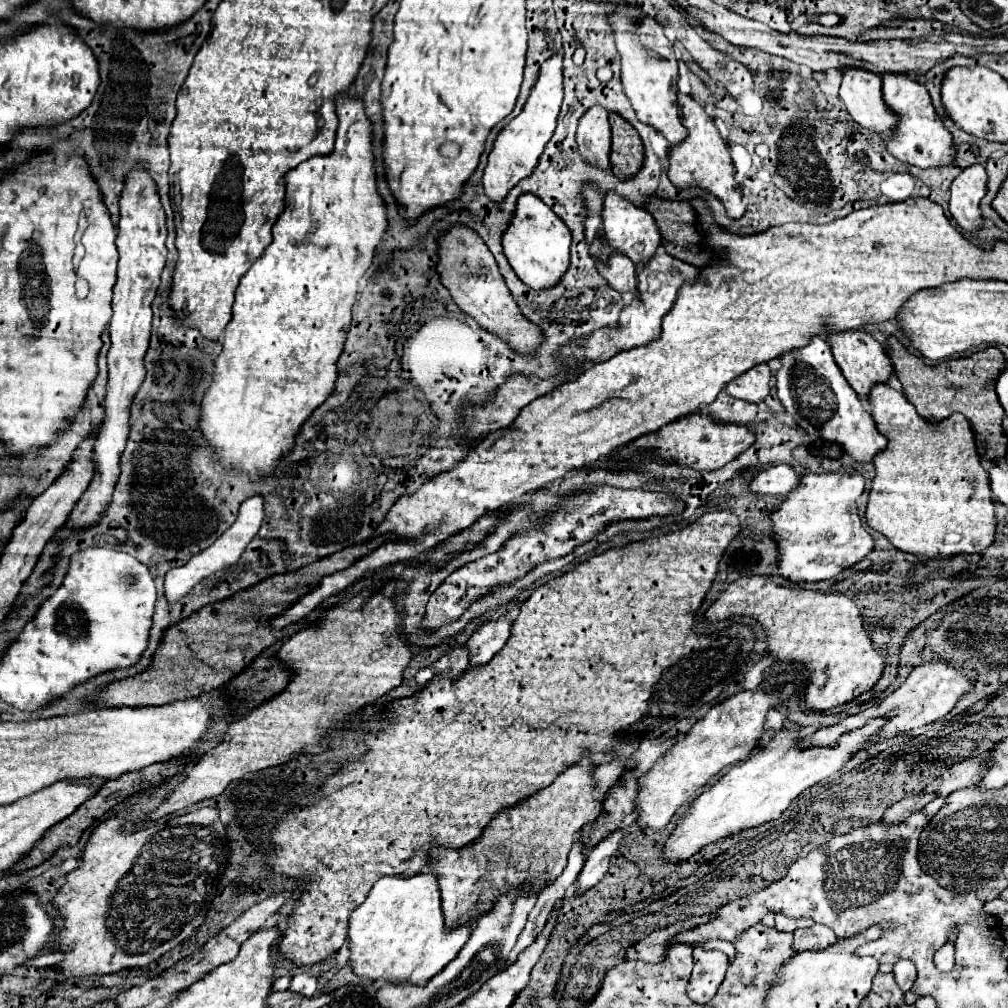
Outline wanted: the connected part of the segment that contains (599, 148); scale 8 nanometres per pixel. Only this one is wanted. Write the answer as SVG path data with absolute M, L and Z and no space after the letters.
M591 106L577 126L577 144L581 156L601 168L609 166L611 128L607 122L607 110L603 106Z

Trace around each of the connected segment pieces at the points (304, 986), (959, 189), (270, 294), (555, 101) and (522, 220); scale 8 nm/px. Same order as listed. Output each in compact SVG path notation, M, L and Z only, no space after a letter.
M305 972L295 974L293 980L291 980L289 990L295 990L295 992L299 992L303 996L313 996L317 992L317 978L315 976L309 976Z
M981 164L965 168L951 184L949 210L957 224L965 230L975 230L981 226L979 202L987 190L987 174Z
M339 92L335 98L335 110L339 118L339 128L337 128L337 140L335 148L327 156L313 156L305 162L301 162L297 168L289 170L283 176L285 182L285 210L279 214L279 220L273 224L273 242L269 248L263 252L263 256L249 268L249 272L241 278L241 284L235 292L235 304L233 304L233 318L225 328L223 334L223 350L217 358L215 364L215 374L213 374L213 384L207 390L203 404L201 404L201 432L207 438L207 442L217 450L217 458L231 468L247 470L253 480L257 480L263 472L271 472L277 464L277 460L287 454L293 446L295 434L299 426L311 416L311 412L333 392L333 384L337 380L337 360L343 352L343 342L345 334L351 324L351 306L355 304L355 296L359 290L359 280L367 272L367 268L373 264L375 248L381 242L383 234L387 232L387 204L383 196L377 190L377 174L375 174L375 156L373 156L373 122L365 114L365 102L357 94L349 92Z
M553 54L549 60L543 62L543 66L539 70L539 78L537 78L535 86L531 88L529 98L523 106L523 112L519 116L515 116L497 134L493 150L489 152L489 162L487 162L485 174L483 174L483 188L485 188L487 196L491 196L491 200L503 200L503 196L507 196L507 192L519 180L527 178L533 172L535 162L539 160L545 144L549 142L549 138L555 132L555 122L559 116L561 100L563 100L563 54Z
M525 192L517 198L515 212L507 228L503 230L503 252L515 270L515 274L531 288L543 290L557 284L567 270L569 264L569 244L571 232L569 228L551 212L547 204L543 204L531 192Z

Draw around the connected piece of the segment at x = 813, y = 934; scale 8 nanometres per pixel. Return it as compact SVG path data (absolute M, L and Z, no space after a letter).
M813 924L809 928L797 928L795 932L795 942L793 948L797 952L801 950L811 950L811 948L827 948L831 944L835 944L835 934L831 932L831 928L823 926L823 924Z

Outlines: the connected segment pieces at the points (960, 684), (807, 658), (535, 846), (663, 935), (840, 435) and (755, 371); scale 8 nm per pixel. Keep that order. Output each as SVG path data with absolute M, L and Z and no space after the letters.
M939 660L939 662L927 662L921 666L915 666L913 672L907 676L907 680L903 682L903 686L899 686L893 694L889 694L887 698L883 698L879 704L859 712L859 714L849 714L843 718L843 722L829 726L829 728L821 728L815 734L807 736L801 744L803 746L835 746L837 738L841 732L853 730L853 728L861 728L869 718L875 716L887 716L889 722L885 724L883 730L879 730L871 742L879 740L879 738L891 738L895 734L903 734L909 732L911 728L919 728L925 724L931 724L935 720L941 720L945 714L951 712L951 708L955 708L955 704L971 690L971 680L963 674L963 670L955 668L953 664Z
M741 576L731 582L719 600L705 612L707 620L725 620L729 616L753 616L757 618L767 634L769 654L779 660L803 662L809 668L809 686L805 690L805 704L809 710L831 710L845 702L851 702L859 694L871 690L885 670L885 658L879 648L873 646L869 626L863 622L861 612L853 598L843 592L815 592L795 586L777 586L769 576Z
M585 752L583 758L565 768L553 784L541 788L527 800L503 808L487 824L475 844L467 844L467 848L463 846L459 850L443 846L429 850L429 866L439 878L447 926L463 924L487 912L499 892L515 888L519 880L535 876L535 872L547 872L547 884L563 872L575 834L601 812L601 802L595 798L597 786L593 772L591 754Z
M699 916L699 918L689 918L685 922L675 922L667 928L661 928L661 930L655 930L651 932L649 936L645 936L643 940L631 944L629 948L625 948L623 952L623 960L639 960L639 962L647 962L647 964L653 964L653 962L659 962L663 958L663 952L667 950L667 944L669 944L669 936L673 936L675 932L681 932L681 930L687 930L687 928L693 928L695 924L701 924L703 920L709 920L711 916Z
M813 336L809 340L807 346L797 348L793 352L785 352L779 356L781 360L781 368L775 372L775 380L777 380L777 396L785 408L785 412L789 412L795 420L795 424L809 434L817 434L823 440L829 442L837 442L843 446L843 450L859 462L869 462L873 460L873 456L877 452L881 452L887 446L887 438L877 430L875 422L871 420L871 414L865 410L863 402L859 400L857 392L847 384L847 380L843 378L839 366L833 360L833 354L829 350L829 344L821 338L821 336Z
M759 364L753 366L751 370L747 370L745 374L737 376L735 380L731 380L725 390L739 398L739 400L747 400L747 402L763 402L765 396L769 394L769 380L771 380L771 370L767 364Z

